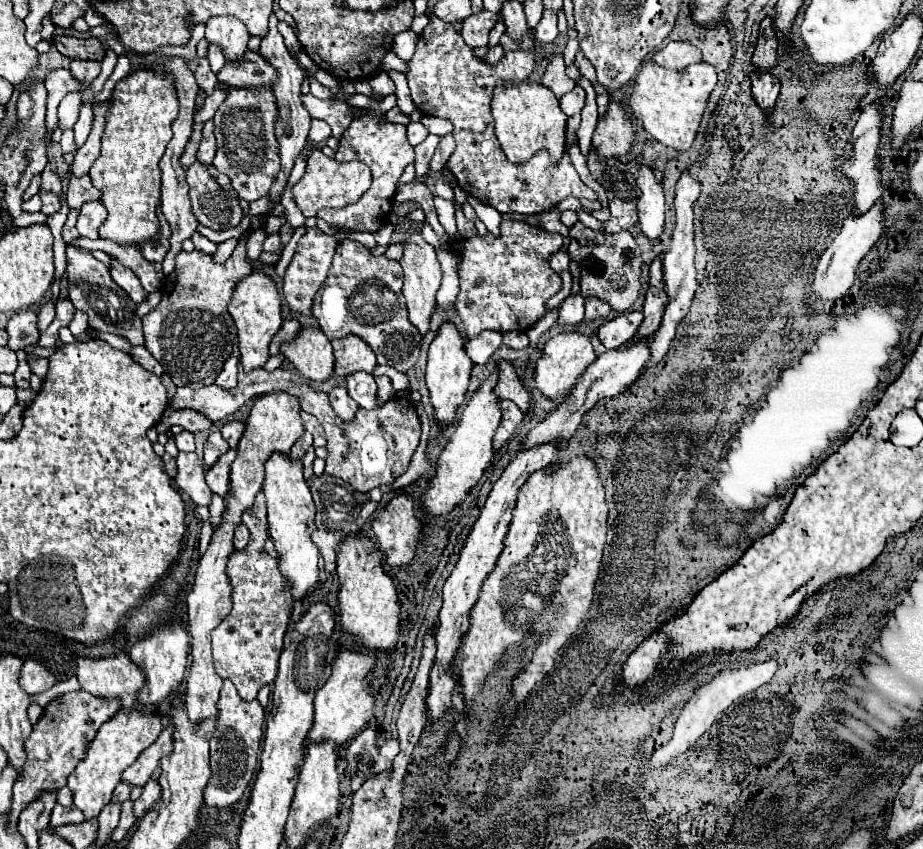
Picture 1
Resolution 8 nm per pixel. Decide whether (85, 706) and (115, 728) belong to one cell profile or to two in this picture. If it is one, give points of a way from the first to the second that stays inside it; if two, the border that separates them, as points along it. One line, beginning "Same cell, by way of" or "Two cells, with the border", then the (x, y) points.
Two cells, with the border (67, 785), (67, 778), (74, 769), (77, 769), (80, 761), (85, 759), (86, 751), (92, 744), (98, 729), (119, 712)

